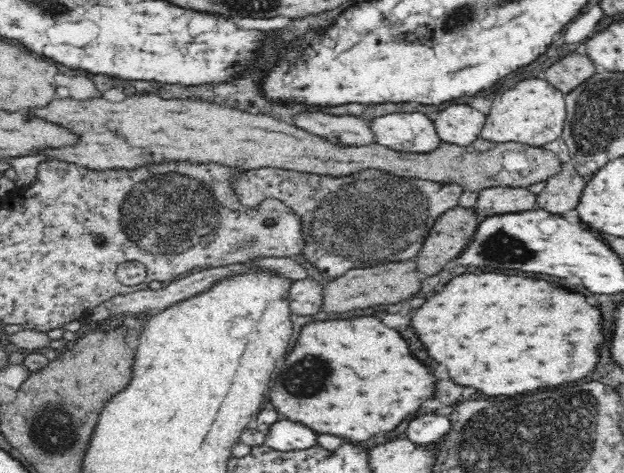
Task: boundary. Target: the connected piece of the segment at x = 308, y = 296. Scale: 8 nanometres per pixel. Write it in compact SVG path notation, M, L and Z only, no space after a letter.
M311 277L302 280L295 280L292 285L292 295L290 300L293 313L300 315L313 315L323 309L324 291L320 281Z

